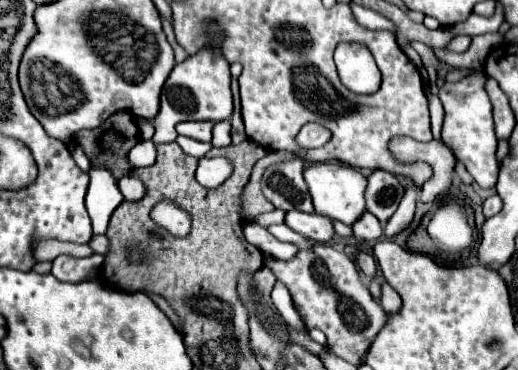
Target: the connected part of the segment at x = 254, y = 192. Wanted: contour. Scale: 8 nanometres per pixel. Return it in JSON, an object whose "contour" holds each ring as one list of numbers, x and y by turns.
{"contour":[[251,181,245,187,245,217,251,221,259,213,267,213,267,211,273,211,273,209,275,207,271,203,267,203,267,199,263,197,261,187,259,187,259,181]]}

